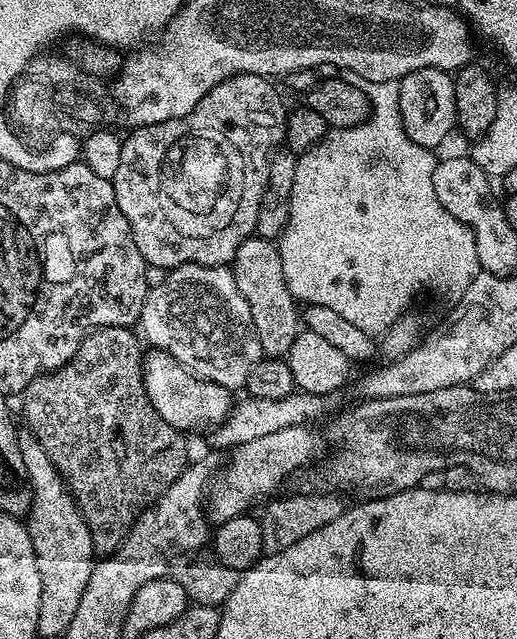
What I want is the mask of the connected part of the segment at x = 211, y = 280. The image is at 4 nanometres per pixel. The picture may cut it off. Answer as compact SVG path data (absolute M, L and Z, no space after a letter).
M184 264L169 271L164 284L150 288L140 319L140 334L155 350L171 354L198 378L215 382L232 392L245 387L263 357L248 300L236 288L230 266Z

